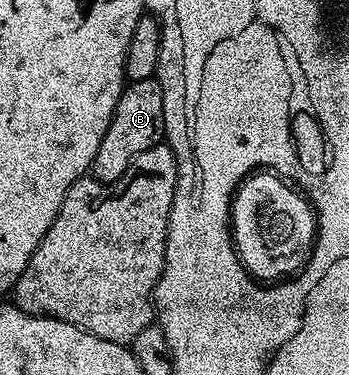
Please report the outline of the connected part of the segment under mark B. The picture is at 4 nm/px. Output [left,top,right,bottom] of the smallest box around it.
[92,76,164,185]

